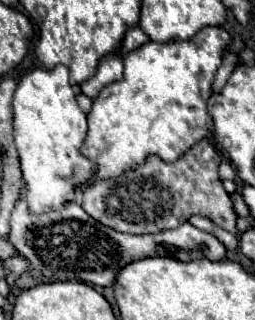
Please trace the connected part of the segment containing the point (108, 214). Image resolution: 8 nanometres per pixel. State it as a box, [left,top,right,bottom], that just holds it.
[79,139,237,235]

